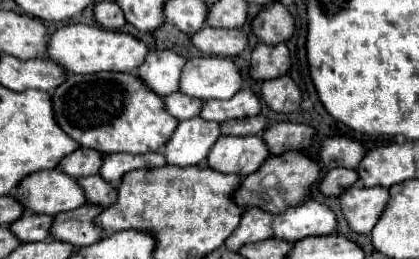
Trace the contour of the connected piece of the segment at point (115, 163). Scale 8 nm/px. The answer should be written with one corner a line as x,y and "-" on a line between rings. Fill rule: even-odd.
112,153
104,155
104,165
100,167
100,177
112,185
120,185
124,173
142,167
162,167
166,165
162,153
144,153
144,155
128,155
128,153

